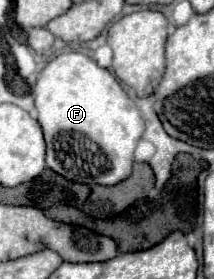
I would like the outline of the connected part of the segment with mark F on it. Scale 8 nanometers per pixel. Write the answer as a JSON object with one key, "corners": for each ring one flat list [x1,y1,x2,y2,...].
{"corners":[[64,52,52,58,40,72,34,86,38,122,46,138,46,164,60,176,82,184,112,186,126,180,132,172,134,148,144,132,144,120,134,100,124,92,112,72,98,66,82,52]]}

